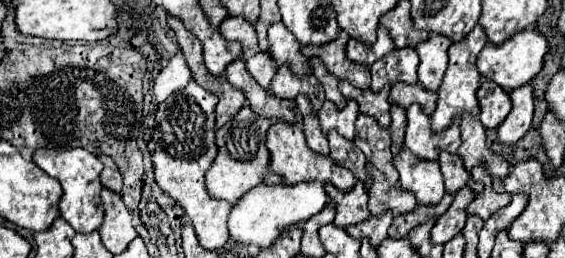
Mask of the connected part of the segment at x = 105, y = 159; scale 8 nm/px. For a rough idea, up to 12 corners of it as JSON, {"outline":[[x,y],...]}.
{"outline":[[98,155],[104,163],[102,185],[120,193],[122,177],[112,157]]}

